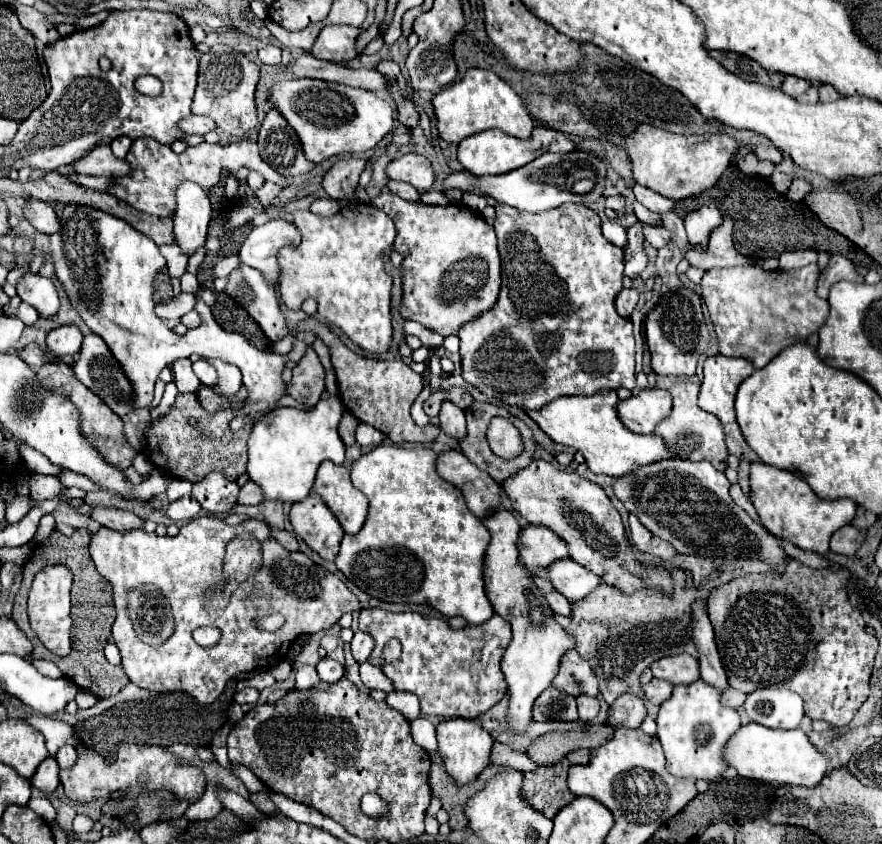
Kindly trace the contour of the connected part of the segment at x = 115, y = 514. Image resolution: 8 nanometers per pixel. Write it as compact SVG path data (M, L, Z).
M92 507L92 519L102 523L104 527L110 527L114 531L126 533L132 529L142 529L144 519L130 511L120 511L120 509L106 509L106 507Z

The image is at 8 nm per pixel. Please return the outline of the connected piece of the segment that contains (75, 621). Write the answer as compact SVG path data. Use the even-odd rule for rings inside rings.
M76 529L70 537L66 537L58 531L52 531L48 541L38 545L34 549L32 557L24 565L24 581L22 581L20 591L16 593L16 599L14 599L12 619L18 623L18 627L28 635L28 639L32 642L33 659L54 661L58 665L58 669L66 677L70 677L80 689L86 689L86 691L94 693L98 699L106 699L106 697L116 695L124 685L130 683L130 679L126 677L122 665L112 665L104 657L104 645L108 643L110 629L112 629L112 623L116 619L116 609L114 609L112 585L96 571L96 565L94 565L90 553L88 553L88 543L90 543L90 531L88 529ZM54 563L62 563L74 573L74 587L72 587L72 651L70 651L70 655L65 657L54 655L42 645L35 633L32 633L32 629L28 625L26 611L24 611L26 609L26 597L28 597L34 575L42 567L54 565Z

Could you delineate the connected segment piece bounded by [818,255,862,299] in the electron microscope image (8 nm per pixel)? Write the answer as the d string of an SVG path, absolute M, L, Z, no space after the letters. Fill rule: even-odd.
M832 255L828 267L822 271L820 281L818 281L818 297L828 299L830 287L832 287L834 283L842 281L842 279L854 281L854 283L860 283L860 281L862 281L862 277L856 273L856 267L852 265L850 259L846 259L844 255Z

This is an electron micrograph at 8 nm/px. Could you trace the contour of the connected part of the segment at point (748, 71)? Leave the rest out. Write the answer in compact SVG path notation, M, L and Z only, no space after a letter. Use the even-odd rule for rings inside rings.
M708 51L708 55L712 59L718 59L724 69L738 75L744 81L762 83L762 85L768 85L768 87L780 87L782 81L784 81L782 73L770 73L760 63L756 63L754 59L750 59L746 55L726 53L726 51Z

